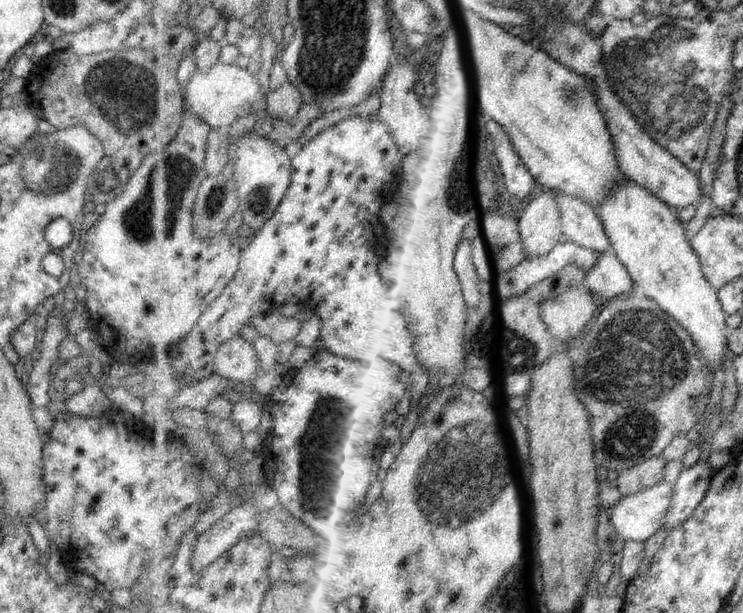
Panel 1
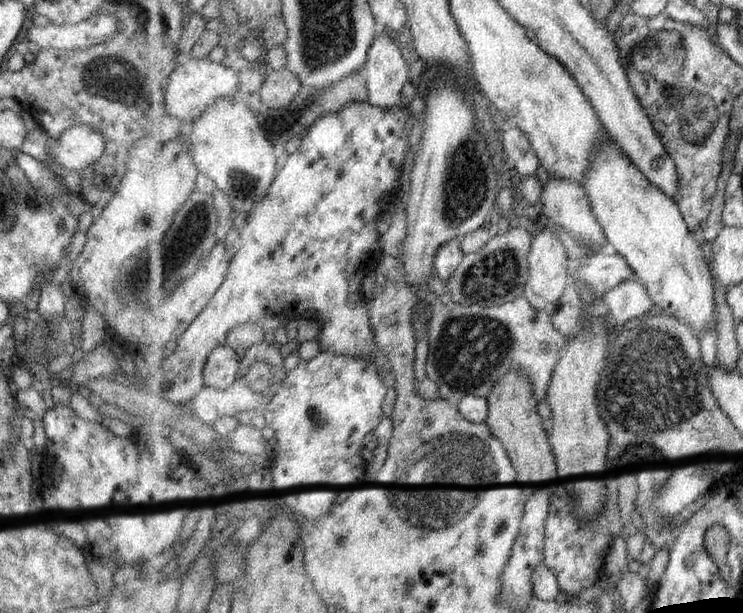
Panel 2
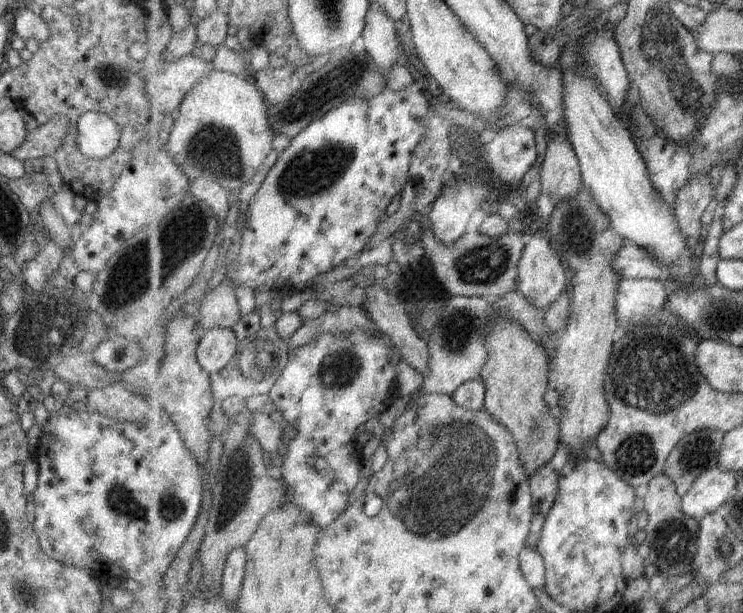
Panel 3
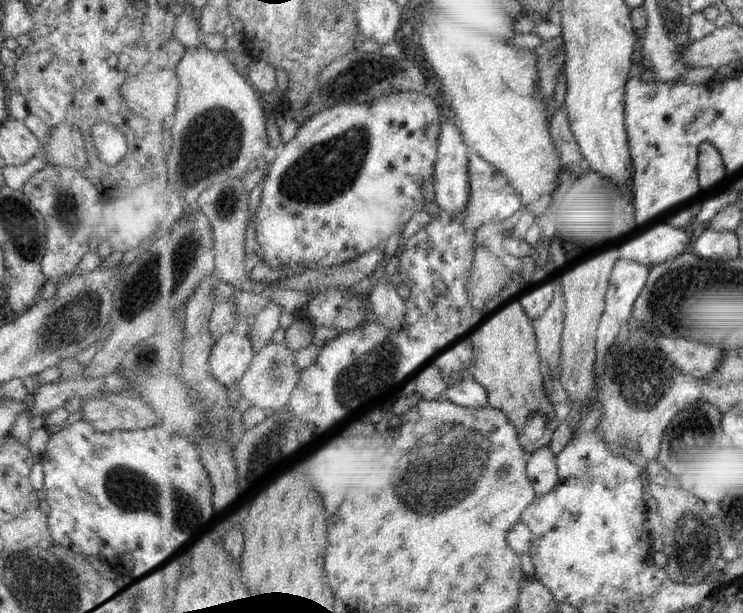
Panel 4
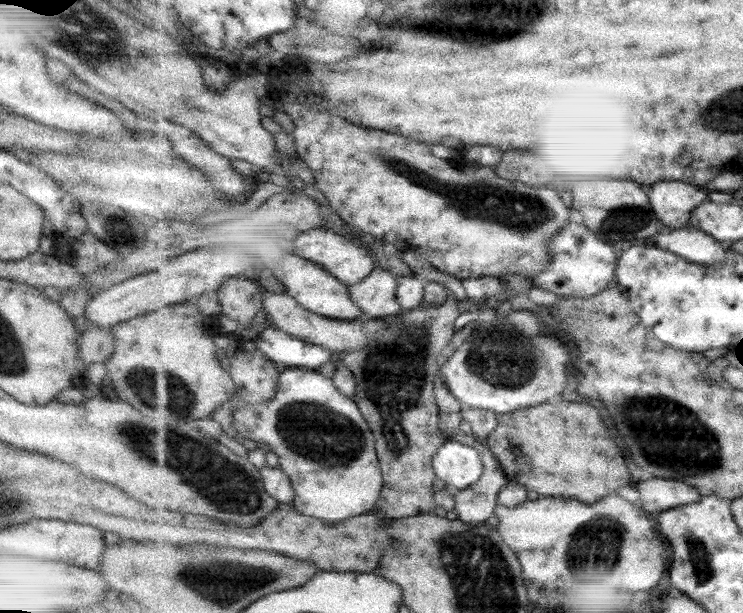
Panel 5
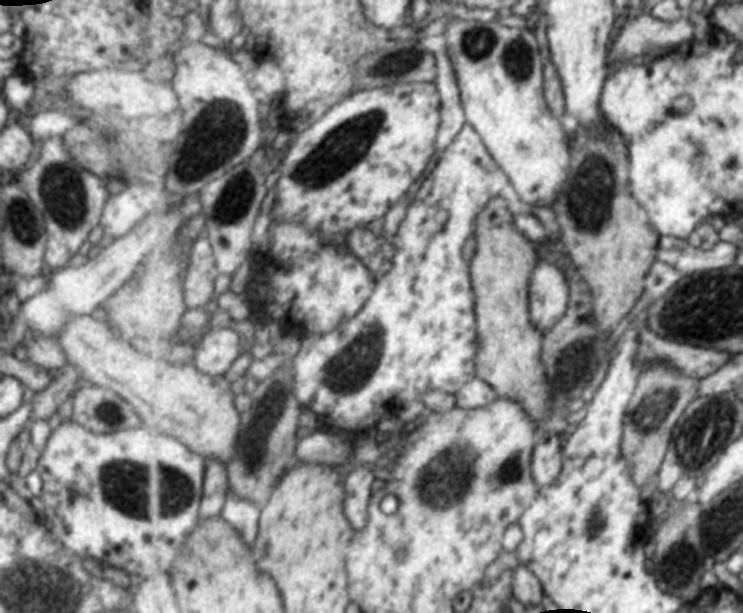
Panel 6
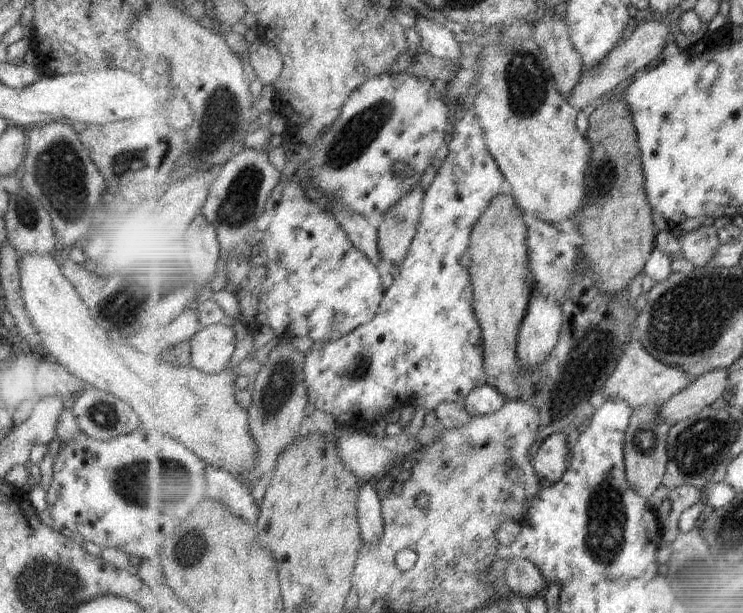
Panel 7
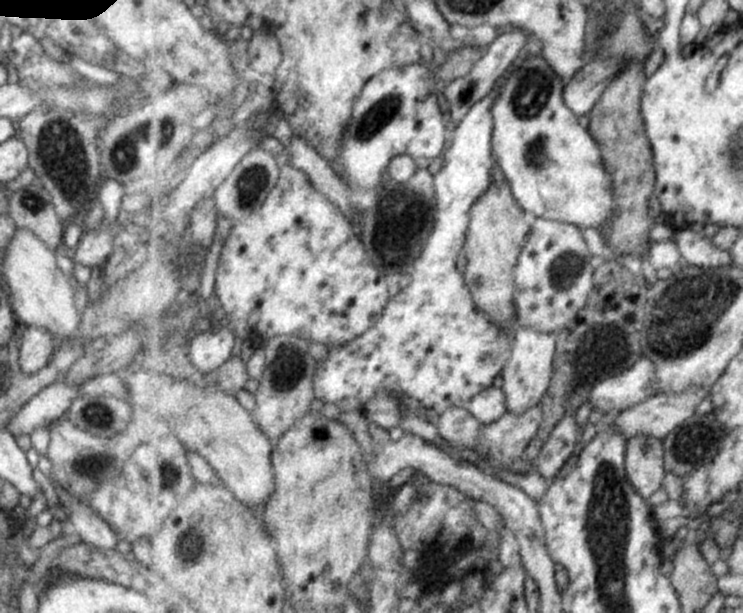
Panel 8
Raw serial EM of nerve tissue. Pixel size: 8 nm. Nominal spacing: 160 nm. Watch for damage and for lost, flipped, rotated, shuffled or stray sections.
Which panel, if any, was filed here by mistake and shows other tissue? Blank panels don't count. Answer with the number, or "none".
5

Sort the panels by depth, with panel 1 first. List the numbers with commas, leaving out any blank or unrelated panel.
1, 2, 3, 4, 6, 7, 8

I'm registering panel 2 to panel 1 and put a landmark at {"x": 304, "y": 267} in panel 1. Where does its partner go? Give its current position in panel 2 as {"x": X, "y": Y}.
{"x": 293, "y": 274}

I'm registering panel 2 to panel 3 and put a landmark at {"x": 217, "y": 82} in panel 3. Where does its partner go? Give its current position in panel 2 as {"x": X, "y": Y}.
{"x": 217, "y": 86}

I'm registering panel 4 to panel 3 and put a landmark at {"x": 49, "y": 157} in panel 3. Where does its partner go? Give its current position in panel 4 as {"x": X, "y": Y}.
{"x": 60, "y": 166}

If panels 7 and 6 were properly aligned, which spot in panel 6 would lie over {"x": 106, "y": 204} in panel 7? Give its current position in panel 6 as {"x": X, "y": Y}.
{"x": 112, "y": 209}

